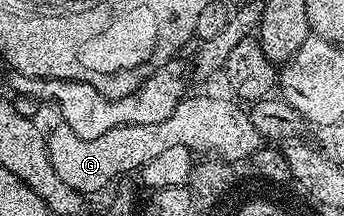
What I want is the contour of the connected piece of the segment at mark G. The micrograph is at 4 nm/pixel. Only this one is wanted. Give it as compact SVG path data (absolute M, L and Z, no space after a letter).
M185 96L175 112L159 124L110 128L110 132L97 138L81 136L71 125L59 124L47 135L50 162L62 184L70 184L79 194L91 196L106 189L115 178L131 170L139 171L149 165L150 160L178 144L194 149L215 149L216 154L227 158L251 159L262 148L260 133L254 128L251 113L239 101L228 98Z

